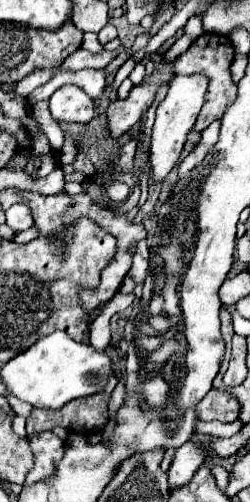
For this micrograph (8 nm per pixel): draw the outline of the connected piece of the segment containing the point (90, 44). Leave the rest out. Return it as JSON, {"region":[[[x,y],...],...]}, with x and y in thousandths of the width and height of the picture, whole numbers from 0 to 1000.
{"region":[[[336,66],[336,86],[328,86],[328,98],[360,102],[360,106],[400,106],[416,94],[400,90],[392,74],[376,66]]]}

